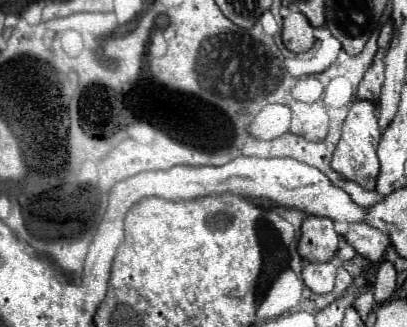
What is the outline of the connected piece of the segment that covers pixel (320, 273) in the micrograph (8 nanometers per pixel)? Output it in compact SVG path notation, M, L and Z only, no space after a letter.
M305 263L303 281L313 293L331 293L335 285L333 263Z

